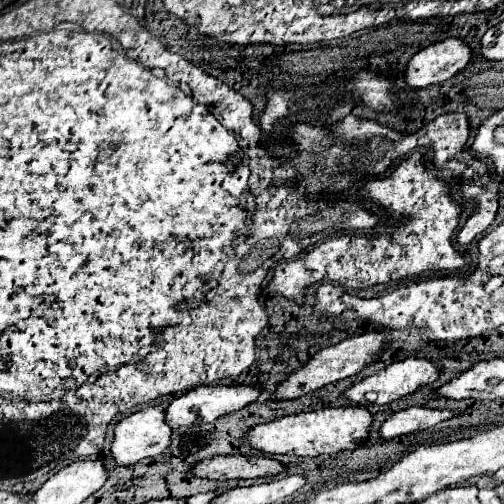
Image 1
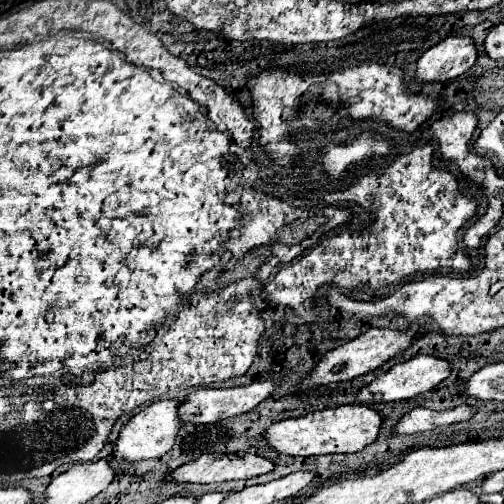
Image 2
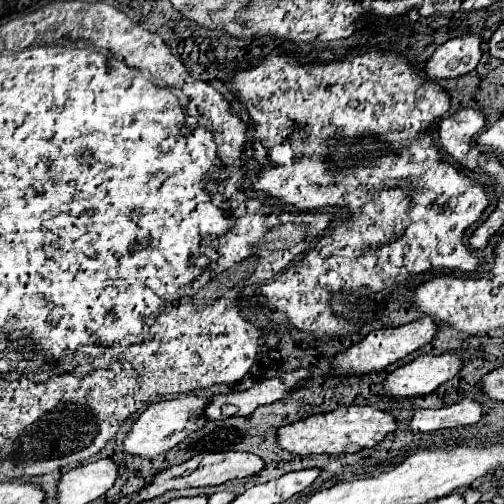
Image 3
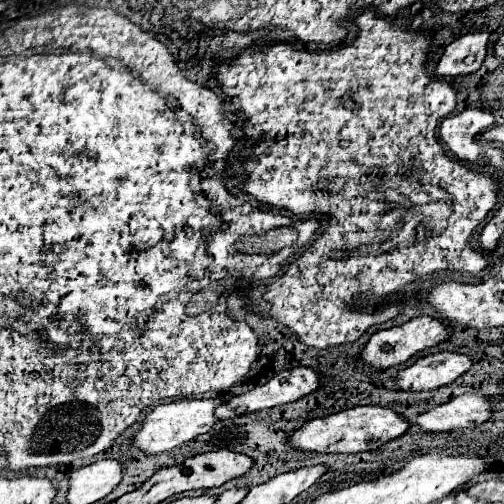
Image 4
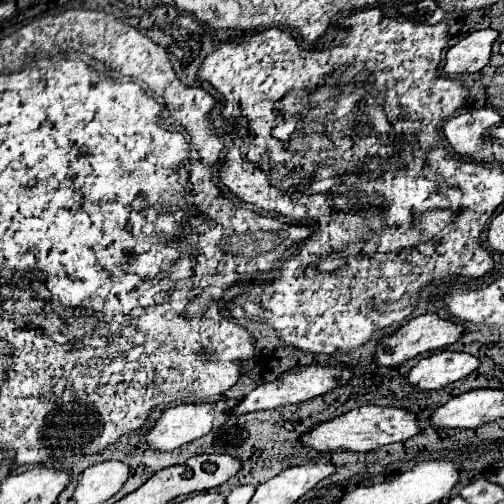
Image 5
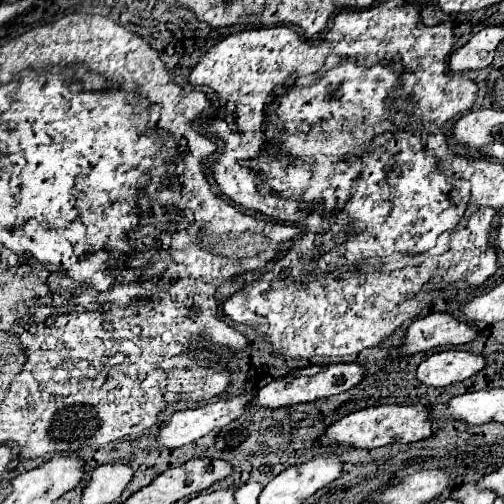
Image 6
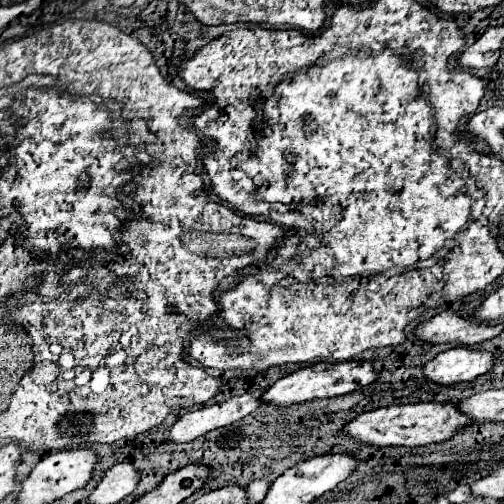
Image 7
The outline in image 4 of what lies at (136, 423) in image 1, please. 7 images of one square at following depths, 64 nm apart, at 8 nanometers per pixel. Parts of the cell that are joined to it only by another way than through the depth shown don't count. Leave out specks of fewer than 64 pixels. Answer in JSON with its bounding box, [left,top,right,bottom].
[134,396,226,454]

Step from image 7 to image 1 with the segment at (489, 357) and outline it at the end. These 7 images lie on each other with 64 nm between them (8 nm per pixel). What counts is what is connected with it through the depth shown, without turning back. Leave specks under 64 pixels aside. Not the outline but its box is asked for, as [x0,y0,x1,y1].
[346,358,440,404]

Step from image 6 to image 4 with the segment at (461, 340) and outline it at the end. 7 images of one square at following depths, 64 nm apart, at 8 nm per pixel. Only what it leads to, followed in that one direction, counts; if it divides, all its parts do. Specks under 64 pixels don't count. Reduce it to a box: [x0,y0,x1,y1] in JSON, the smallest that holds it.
[362,316,452,368]

